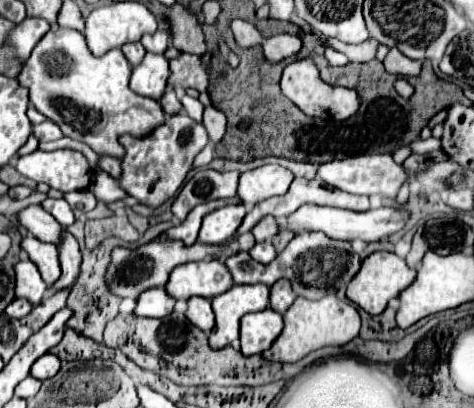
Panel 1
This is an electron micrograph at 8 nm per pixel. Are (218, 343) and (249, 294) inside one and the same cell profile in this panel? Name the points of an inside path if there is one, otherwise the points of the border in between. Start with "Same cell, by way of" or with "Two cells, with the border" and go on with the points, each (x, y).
Same cell, by way of (228, 316)

